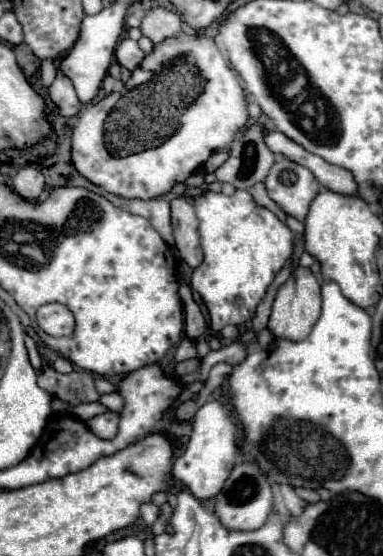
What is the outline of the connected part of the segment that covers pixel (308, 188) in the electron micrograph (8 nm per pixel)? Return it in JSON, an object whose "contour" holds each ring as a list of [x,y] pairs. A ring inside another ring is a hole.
{"contour":[[[281,158],[273,164],[265,186],[279,208],[297,220],[305,220],[309,204],[321,190],[321,184],[309,168],[299,166],[287,158]]]}

